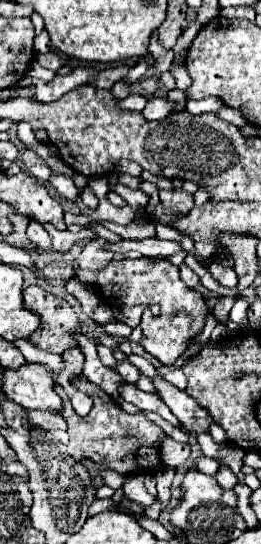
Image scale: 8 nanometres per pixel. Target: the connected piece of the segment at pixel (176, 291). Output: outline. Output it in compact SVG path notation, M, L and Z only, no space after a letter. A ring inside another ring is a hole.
M148 258L120 260L120 262L114 260L104 270L98 270L98 272L78 270L76 276L90 286L94 286L96 282L100 286L100 296L104 300L112 300L118 306L144 306L142 326L140 326L142 328L140 346L166 366L172 366L186 352L192 338L196 338L204 328L208 306L202 294L190 290L180 280L178 268L168 260L160 260L156 264L152 264ZM152 304L160 304L162 308L160 316L150 314Z

